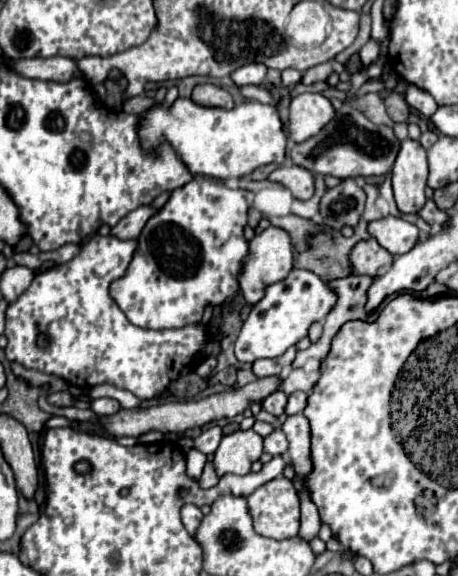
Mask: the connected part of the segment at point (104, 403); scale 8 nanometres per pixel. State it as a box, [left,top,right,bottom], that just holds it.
[91,397,121,417]

